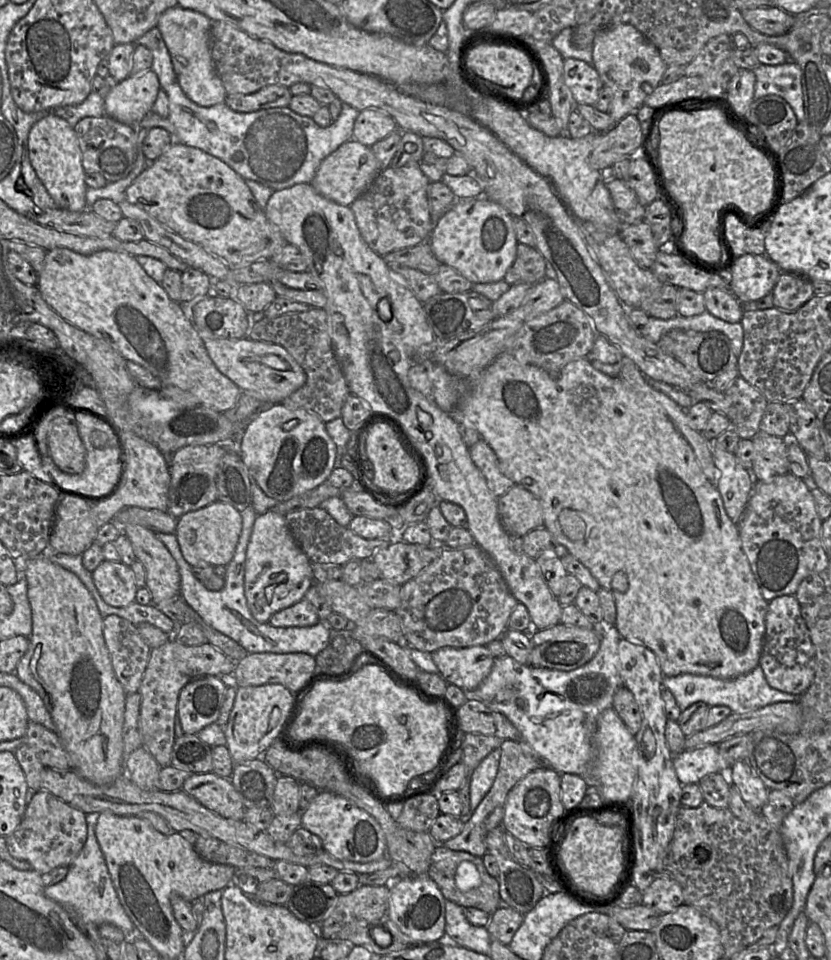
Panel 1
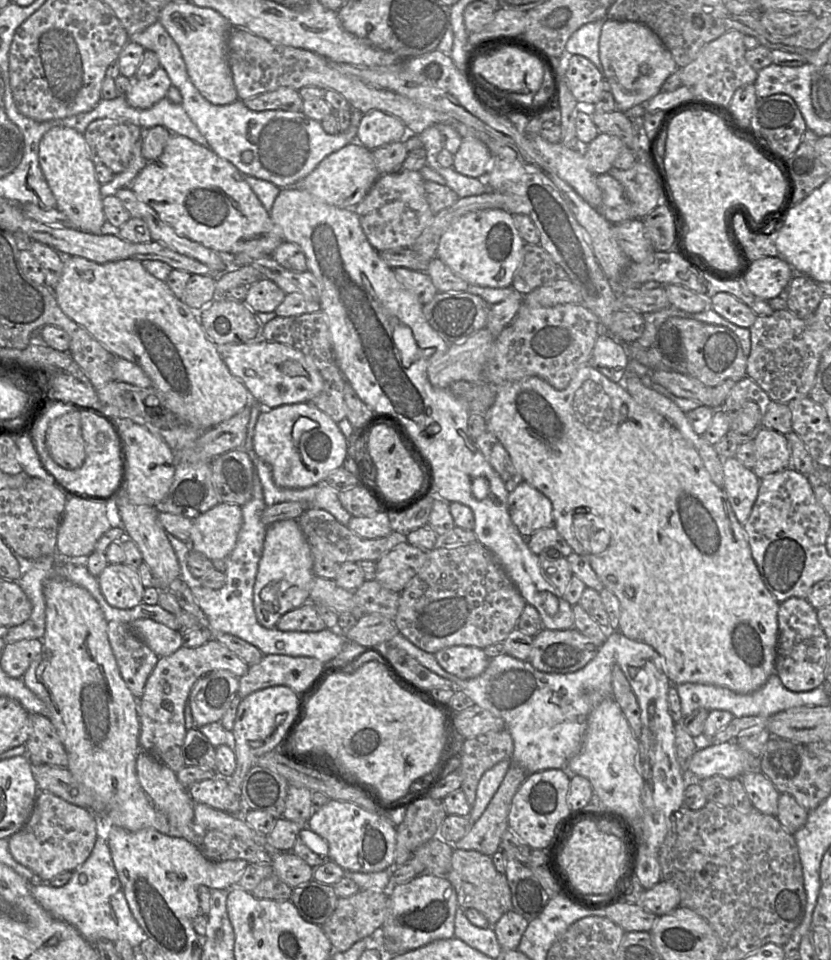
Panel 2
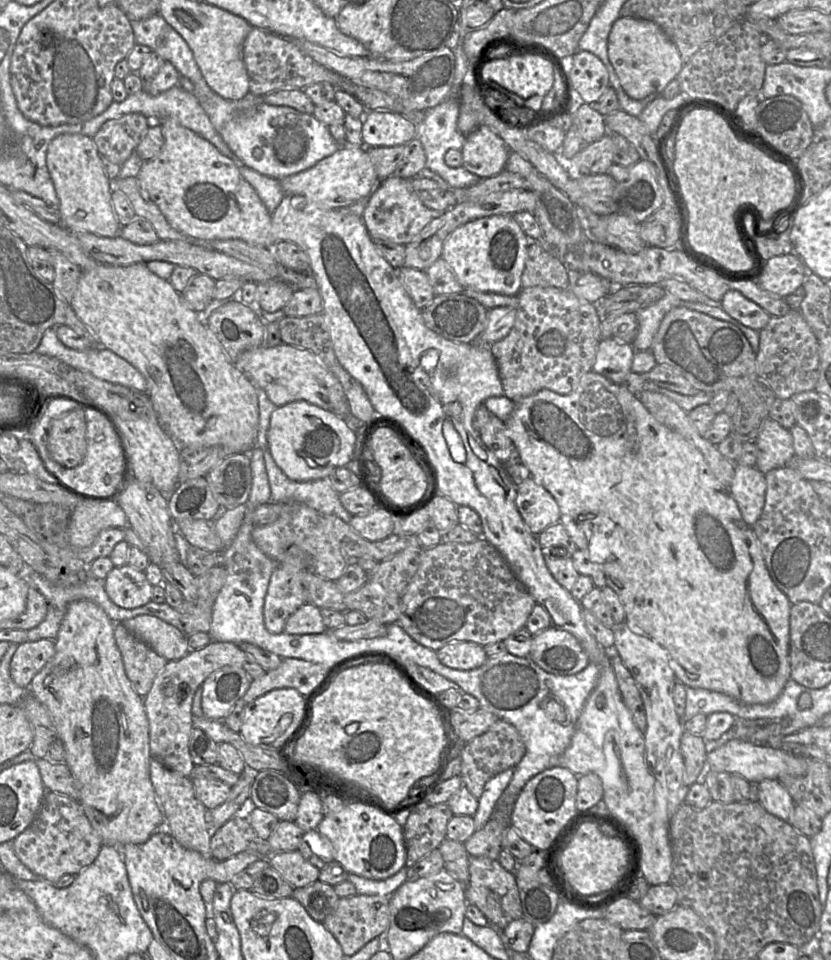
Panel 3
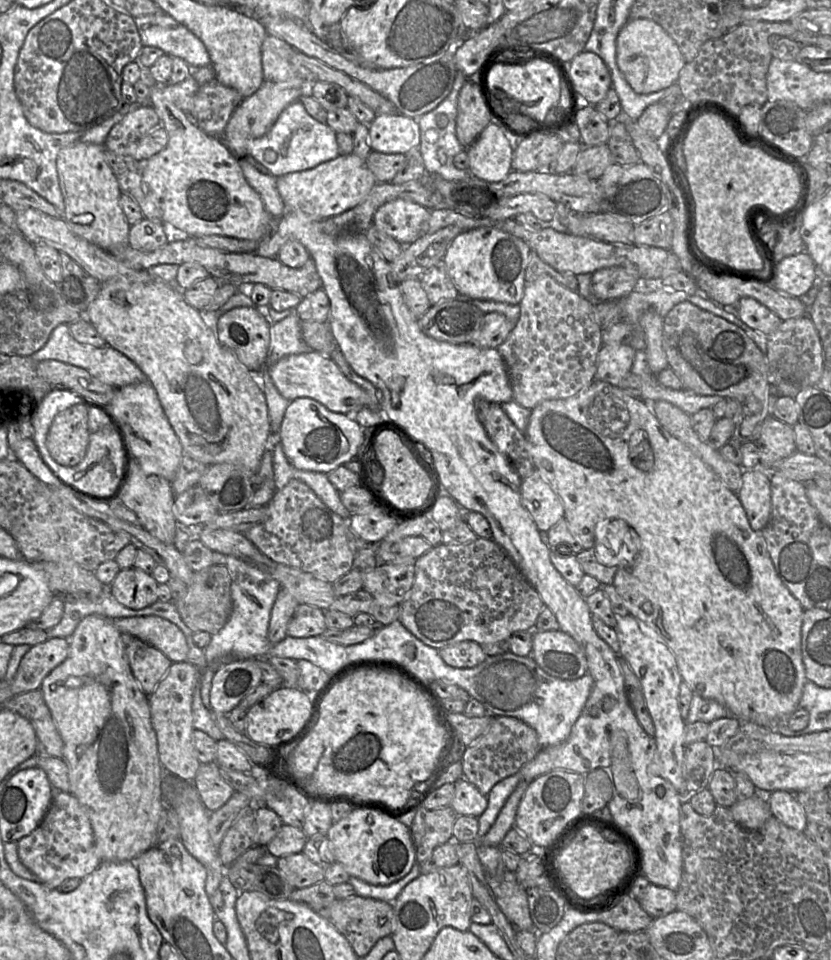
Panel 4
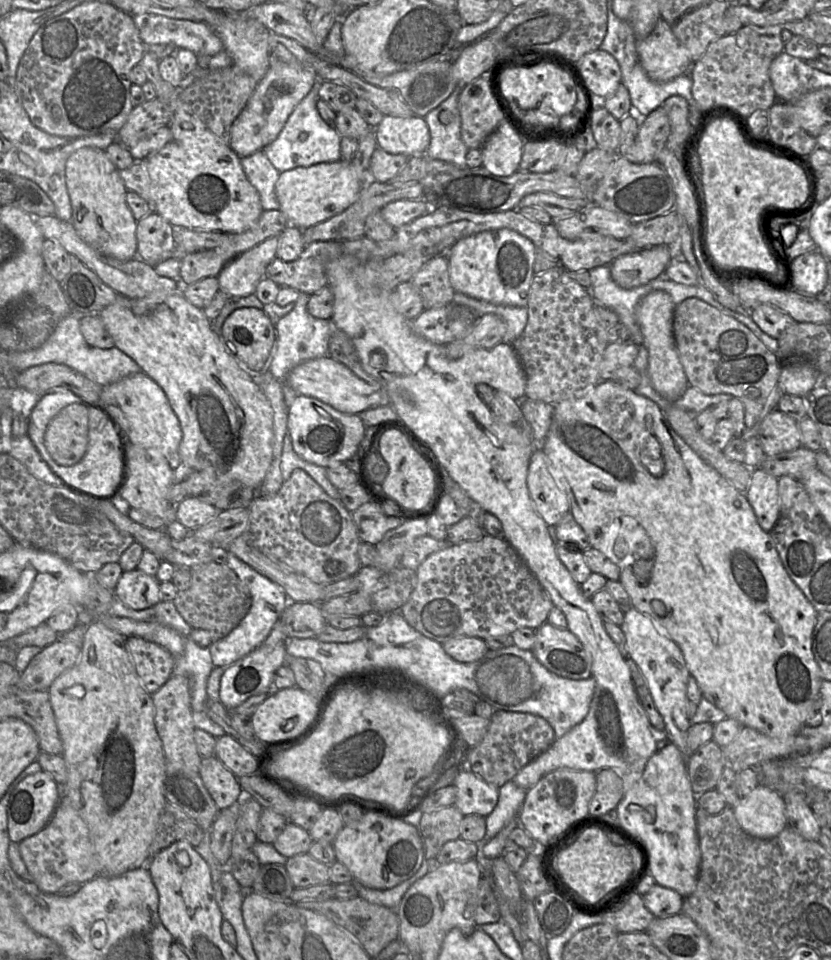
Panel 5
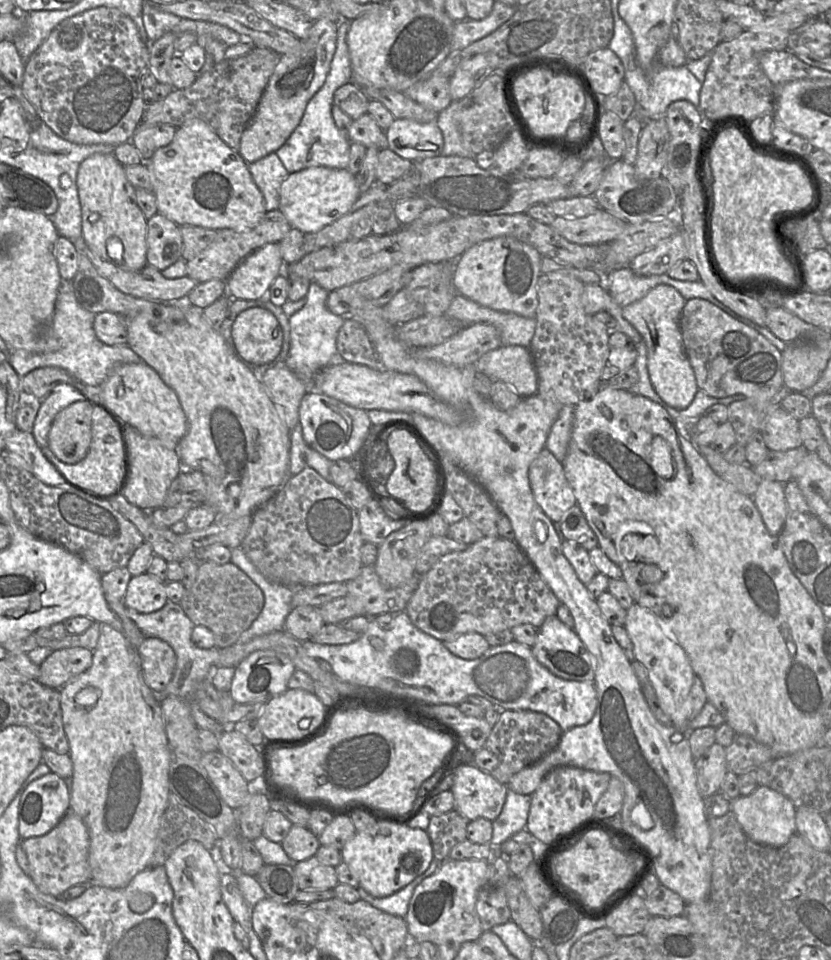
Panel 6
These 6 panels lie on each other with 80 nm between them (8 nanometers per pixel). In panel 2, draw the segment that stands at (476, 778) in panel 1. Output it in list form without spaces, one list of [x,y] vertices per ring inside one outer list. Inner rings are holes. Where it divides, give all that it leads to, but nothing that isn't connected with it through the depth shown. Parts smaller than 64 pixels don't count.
[[[504,759],[487,770],[481,777],[476,792],[476,799],[471,809],[468,818],[471,822],[471,827],[485,811],[490,800],[499,788],[509,766],[511,759]]]

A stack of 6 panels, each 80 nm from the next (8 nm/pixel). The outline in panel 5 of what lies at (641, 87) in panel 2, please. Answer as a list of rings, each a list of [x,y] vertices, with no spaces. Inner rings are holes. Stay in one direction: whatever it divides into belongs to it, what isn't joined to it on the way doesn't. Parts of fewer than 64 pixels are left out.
[[[661,18],[646,38],[636,40],[636,51],[641,66],[655,82],[667,82],[688,74],[692,65],[689,50]]]

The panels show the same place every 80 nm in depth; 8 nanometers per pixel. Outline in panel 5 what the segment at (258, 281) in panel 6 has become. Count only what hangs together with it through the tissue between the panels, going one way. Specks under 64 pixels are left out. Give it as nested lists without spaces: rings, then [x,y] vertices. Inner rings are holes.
[[[279,236],[271,237],[230,261],[217,276],[220,290],[230,297],[254,294],[266,267],[277,257]]]

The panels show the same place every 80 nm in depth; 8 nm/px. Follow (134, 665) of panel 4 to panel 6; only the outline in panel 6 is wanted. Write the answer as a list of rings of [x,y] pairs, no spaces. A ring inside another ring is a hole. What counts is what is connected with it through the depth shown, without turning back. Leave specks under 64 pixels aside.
[[[146,637],[135,651],[145,684],[154,693],[163,691],[170,683],[176,666],[173,649],[159,638]]]

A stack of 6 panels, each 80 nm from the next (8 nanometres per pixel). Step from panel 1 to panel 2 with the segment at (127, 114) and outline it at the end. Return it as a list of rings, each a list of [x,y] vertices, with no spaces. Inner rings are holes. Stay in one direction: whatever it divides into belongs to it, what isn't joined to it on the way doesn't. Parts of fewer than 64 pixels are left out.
[[[159,67],[147,78],[133,78],[130,88],[123,96],[131,107],[148,109],[166,97],[170,87],[172,84],[167,72]]]

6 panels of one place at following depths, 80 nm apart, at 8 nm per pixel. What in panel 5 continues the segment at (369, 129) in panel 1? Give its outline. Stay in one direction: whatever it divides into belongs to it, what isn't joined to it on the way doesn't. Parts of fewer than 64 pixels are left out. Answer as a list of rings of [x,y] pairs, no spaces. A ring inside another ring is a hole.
[[[384,116],[373,131],[377,148],[390,154],[423,156],[431,141],[424,117]]]

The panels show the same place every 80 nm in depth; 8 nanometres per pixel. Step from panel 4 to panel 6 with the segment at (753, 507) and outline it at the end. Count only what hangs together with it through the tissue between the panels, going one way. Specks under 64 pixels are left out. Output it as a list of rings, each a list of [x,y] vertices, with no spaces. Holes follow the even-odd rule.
[[[761,479],[757,491],[752,496],[752,501],[757,507],[769,534],[777,537],[787,516],[784,484]]]

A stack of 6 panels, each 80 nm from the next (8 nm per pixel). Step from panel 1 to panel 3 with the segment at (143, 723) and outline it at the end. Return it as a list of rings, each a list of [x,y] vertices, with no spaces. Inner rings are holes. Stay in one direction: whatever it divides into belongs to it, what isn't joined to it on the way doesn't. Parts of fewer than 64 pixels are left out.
[[[211,641],[203,648],[190,650],[183,658],[168,661],[155,677],[152,687],[143,697],[149,722],[151,757],[170,770],[190,777],[195,767],[189,753],[189,739],[193,729],[192,703],[197,689],[214,671],[224,666],[240,666],[253,679],[265,673],[255,659],[230,642]]]

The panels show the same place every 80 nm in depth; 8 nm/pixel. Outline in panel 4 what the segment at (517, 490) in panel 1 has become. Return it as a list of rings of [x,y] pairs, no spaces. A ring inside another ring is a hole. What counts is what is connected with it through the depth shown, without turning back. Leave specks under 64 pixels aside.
[[[536,469],[522,480],[520,492],[521,503],[540,532],[547,532],[564,519],[561,499]]]

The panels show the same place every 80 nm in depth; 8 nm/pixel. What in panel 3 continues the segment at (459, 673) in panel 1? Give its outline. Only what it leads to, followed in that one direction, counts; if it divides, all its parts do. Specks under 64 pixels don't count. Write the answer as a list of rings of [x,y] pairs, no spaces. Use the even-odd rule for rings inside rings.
[[[454,642],[437,651],[442,664],[457,670],[472,670],[483,665],[487,655],[483,646],[475,642]]]

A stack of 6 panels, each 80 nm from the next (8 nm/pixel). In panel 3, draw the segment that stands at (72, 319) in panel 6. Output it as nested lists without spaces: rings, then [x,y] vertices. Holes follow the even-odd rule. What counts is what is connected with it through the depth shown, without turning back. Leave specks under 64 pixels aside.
[[[51,327],[43,333],[42,339],[35,350],[37,353],[55,357],[71,368],[88,372],[101,380],[120,384],[139,392],[147,391],[147,383],[143,375],[125,359],[101,346],[90,347],[85,350],[68,348],[58,339],[55,328],[56,327]]]

